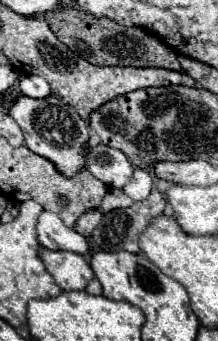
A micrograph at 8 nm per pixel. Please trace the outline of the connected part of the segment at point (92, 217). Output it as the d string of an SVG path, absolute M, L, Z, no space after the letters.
M88 210L88 212L84 212L80 218L78 218L78 222L76 222L76 232L80 232L82 236L90 236L92 234L92 230L98 226L98 222L102 220L102 212L100 210Z

